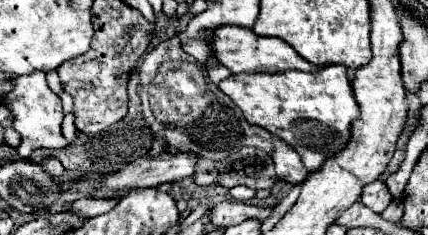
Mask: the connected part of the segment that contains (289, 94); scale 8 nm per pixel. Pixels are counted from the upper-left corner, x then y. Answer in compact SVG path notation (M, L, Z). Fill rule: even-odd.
M338 64L324 66L314 74L300 70L284 70L280 74L246 72L232 74L222 80L218 88L228 94L234 104L238 104L250 124L260 126L284 140L302 156L308 172L314 172L328 156L348 144L350 124L360 116L360 108L354 100L346 72L346 66Z

